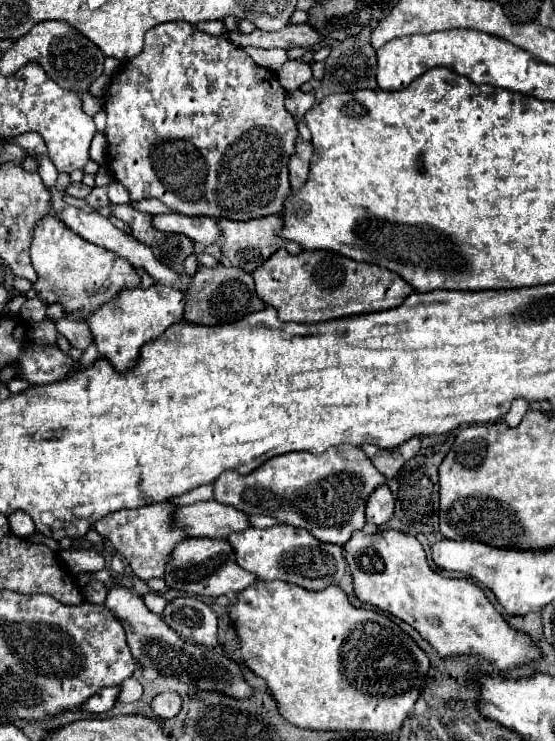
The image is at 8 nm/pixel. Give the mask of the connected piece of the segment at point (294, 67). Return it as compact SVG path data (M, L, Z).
M287 61L279 71L279 83L285 91L299 89L307 81L311 81L311 65L303 61Z

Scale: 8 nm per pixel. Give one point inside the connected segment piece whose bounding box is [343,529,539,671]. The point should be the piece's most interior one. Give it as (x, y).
(389, 570)

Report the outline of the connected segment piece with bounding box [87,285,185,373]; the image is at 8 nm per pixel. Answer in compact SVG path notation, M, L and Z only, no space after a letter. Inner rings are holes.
M153 285L149 289L123 291L115 301L105 303L91 319L87 319L95 337L99 357L111 361L115 371L127 373L129 369L135 367L139 351L145 343L157 339L167 327L183 319L183 307L185 295L173 287Z

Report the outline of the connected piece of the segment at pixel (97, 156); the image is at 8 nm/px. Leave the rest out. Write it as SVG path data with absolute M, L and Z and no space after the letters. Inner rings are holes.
M97 133L93 143L91 143L91 159L97 163L97 165L103 165L107 163L107 153L105 153L105 147L107 147L107 141L105 141L105 135Z

